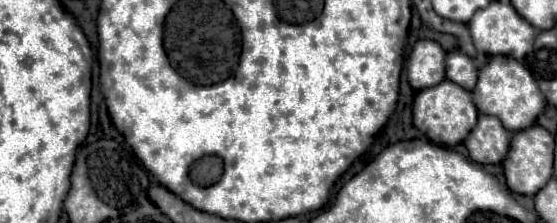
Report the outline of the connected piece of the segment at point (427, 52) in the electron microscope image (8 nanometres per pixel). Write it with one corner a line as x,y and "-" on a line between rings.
419,40
407,60
407,76
413,90
437,86
445,80
445,50
433,40

